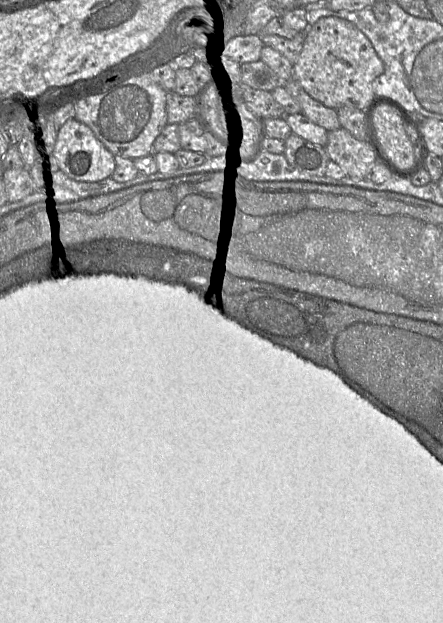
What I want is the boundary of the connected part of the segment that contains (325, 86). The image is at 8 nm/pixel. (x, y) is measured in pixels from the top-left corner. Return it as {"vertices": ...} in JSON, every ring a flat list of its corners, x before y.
{"vertices":[[327,16,318,19,305,32,305,41,293,65,293,78,323,105,338,110,352,106,363,110,373,95,373,82,384,71,384,63,370,40,346,19]]}

